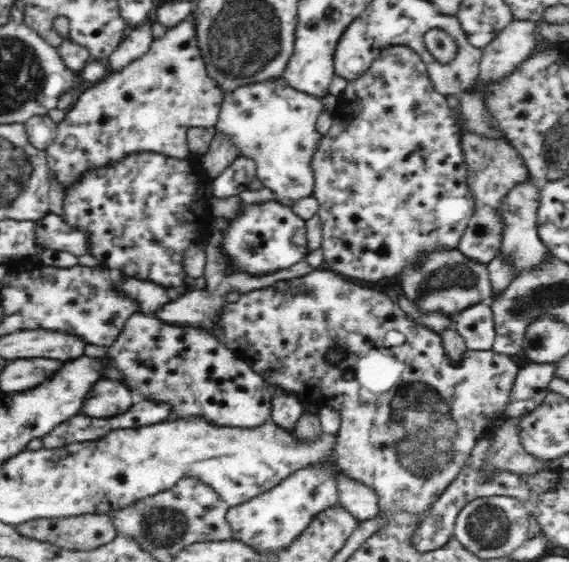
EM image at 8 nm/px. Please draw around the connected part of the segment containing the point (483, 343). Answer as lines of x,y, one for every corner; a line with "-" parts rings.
479,303
462,310
459,314
459,322
457,322
457,332
463,337
468,350
491,349
496,337
496,331
494,315
489,303

